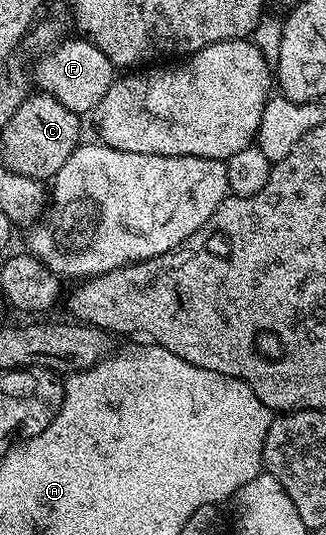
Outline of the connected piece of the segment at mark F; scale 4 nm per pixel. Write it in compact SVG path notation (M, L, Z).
M74 36L71 42L69 40L59 42L57 46L49 52L43 53L42 56L43 58L35 64L34 70L32 69L33 85L41 93L51 94L64 108L68 108L79 116L85 116L89 110L90 113L97 111L98 105L104 100L104 96L108 92L108 88L116 81L116 67L110 63L108 56L104 56L104 52L100 52L100 48L96 48L81 36Z

